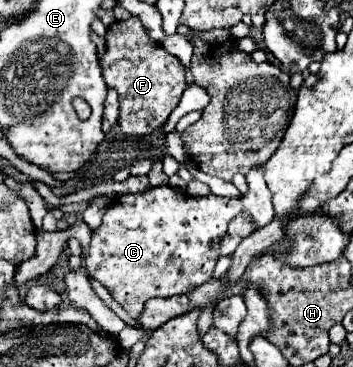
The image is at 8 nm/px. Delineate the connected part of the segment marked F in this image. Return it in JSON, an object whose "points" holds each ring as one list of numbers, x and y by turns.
{"points":[[137,17,115,21,105,35,107,51,101,61,103,77,109,87,119,93,119,125,125,135,147,135,167,121,177,107,187,85,183,63,167,53,145,33]]}

